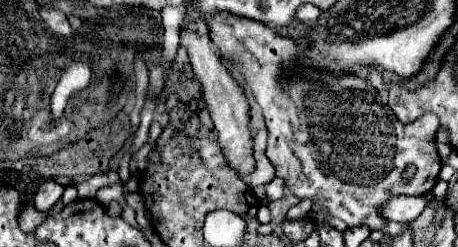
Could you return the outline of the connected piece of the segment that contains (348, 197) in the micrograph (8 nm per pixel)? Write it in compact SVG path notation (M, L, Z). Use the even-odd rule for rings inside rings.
M210 16L208 18L208 28L210 28L210 36L212 36L212 44L214 48L226 58L230 60L230 68L234 68L232 72L240 72L244 84L252 90L256 102L260 104L262 108L262 114L264 114L264 120L268 124L268 148L266 148L266 156L270 158L270 162L276 166L276 176L282 178L288 186L288 190L292 194L296 194L298 198L312 198L318 206L324 206L330 210L332 216L344 220L348 226L360 226L360 224L368 224L370 228L380 228L384 224L384 218L378 214L378 206L382 202L386 202L388 198L392 196L400 196L400 194L426 194L434 188L436 180L438 180L438 172L442 168L442 160L438 156L438 150L436 150L436 130L438 130L438 120L436 116L432 114L424 114L420 118L416 118L414 122L410 124L402 124L398 122L398 118L394 116L394 112L390 110L390 106L386 106L386 98L366 80L366 78L360 78L356 74L342 74L342 76L334 76L334 74L326 74L326 72L314 72L314 70L296 70L292 74L292 80L288 80L288 74L282 72L282 62L288 64L290 60L294 60L296 56L300 56L306 46L300 46L288 38L282 38L278 36L272 28L268 28L266 24L260 24L256 20L240 20L238 16ZM406 164L416 164L416 176L412 180L404 180L404 170L406 170Z

